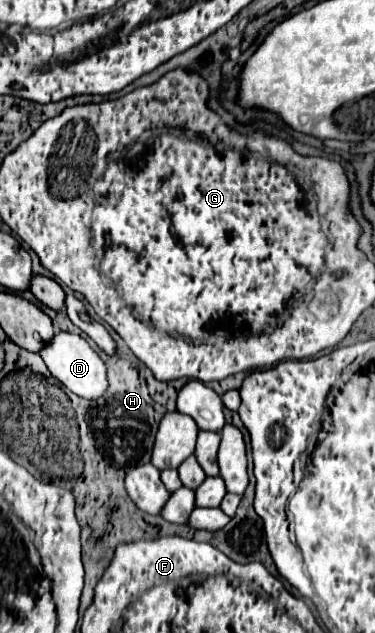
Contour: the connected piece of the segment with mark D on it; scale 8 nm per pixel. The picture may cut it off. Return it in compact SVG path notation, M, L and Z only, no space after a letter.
M54 333L54 337L38 351L40 357L44 359L48 371L64 385L68 387L74 395L84 397L84 399L96 399L100 397L106 389L108 389L108 381L106 381L106 367L102 363L102 359L98 357L98 353L88 345L86 339L82 339L80 335L74 333Z

